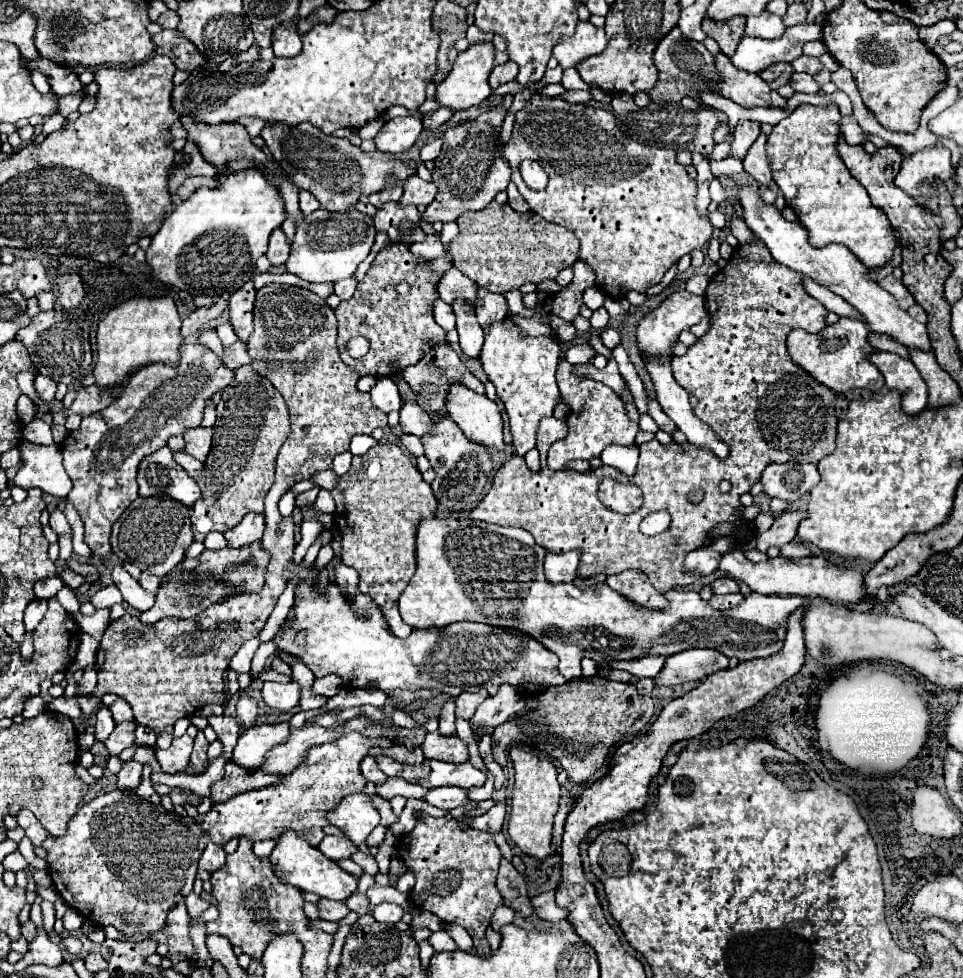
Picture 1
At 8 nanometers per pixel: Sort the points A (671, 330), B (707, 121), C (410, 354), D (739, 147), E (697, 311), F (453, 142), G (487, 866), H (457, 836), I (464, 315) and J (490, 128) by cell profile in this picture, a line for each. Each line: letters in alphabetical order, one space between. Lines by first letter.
A E
B
C
D
F J
G H
I

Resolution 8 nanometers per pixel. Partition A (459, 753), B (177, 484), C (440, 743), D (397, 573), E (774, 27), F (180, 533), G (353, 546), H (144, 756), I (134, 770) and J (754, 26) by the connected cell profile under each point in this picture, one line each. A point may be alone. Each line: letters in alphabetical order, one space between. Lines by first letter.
A C
B
D G
E J
F
H
I

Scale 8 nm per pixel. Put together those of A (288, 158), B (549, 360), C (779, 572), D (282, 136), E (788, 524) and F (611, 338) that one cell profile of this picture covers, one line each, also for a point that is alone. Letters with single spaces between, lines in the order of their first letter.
A D
B
C
E
F

